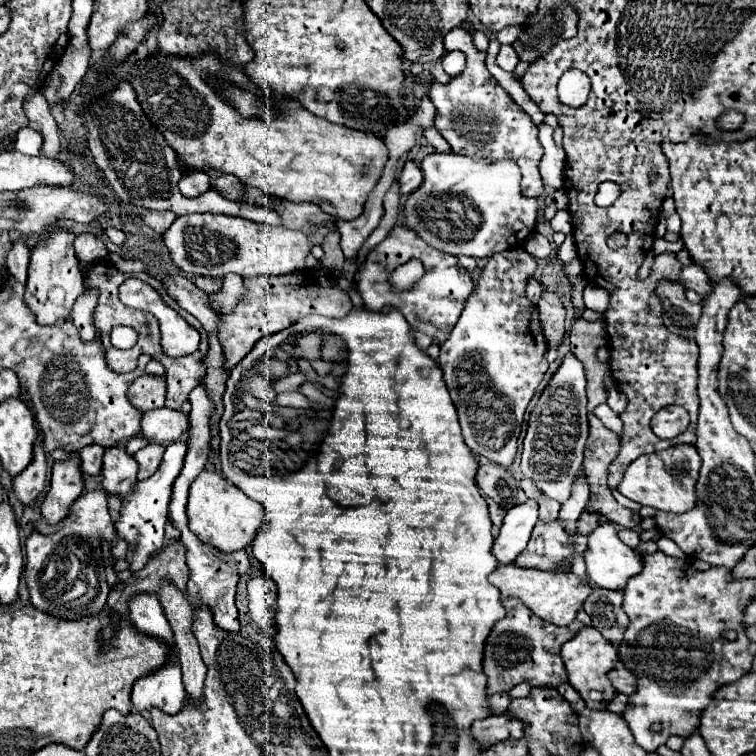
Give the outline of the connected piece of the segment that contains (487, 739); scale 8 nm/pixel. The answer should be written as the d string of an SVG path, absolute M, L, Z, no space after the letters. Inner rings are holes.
M504 711L500 715L490 715L482 721L474 721L472 735L476 741L480 741L482 747L490 747L490 745L504 741L504 739L510 739L510 737L522 739L524 725L512 713Z

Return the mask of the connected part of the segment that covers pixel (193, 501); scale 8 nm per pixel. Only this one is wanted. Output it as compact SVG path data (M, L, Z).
M202 471L198 479L192 483L188 497L188 527L200 541L228 553L242 551L254 541L262 521L262 507L254 499L244 495L238 487L230 485L216 471Z

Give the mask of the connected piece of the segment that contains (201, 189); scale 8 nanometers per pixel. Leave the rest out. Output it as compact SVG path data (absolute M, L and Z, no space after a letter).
M196 171L196 173L188 173L180 179L180 191L184 197L198 197L202 193L206 193L210 189L210 183L208 183L208 175L202 173L202 171Z

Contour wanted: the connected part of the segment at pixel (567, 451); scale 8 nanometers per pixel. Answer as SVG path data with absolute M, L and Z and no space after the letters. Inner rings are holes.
M570 353L564 357L560 369L554 373L534 411L530 413L520 463L522 473L534 479L536 485L544 491L544 495L560 503L568 501L572 481L582 475L582 453L584 443L588 439L586 415L586 373L582 363Z

